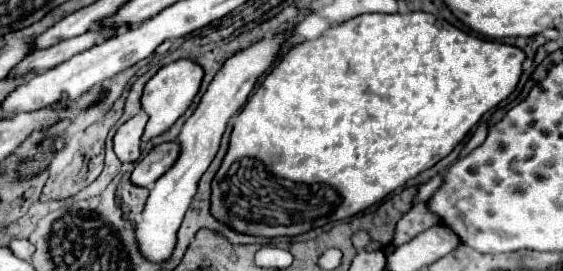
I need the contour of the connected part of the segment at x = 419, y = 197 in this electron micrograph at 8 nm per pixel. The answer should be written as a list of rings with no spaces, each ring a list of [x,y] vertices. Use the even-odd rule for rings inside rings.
[[[440,172],[438,176],[434,176],[428,184],[424,184],[424,186],[420,186],[420,190],[418,190],[418,194],[416,194],[416,198],[414,198],[414,204],[418,204],[418,202],[426,202],[432,194],[434,194],[434,190],[442,184],[442,178],[444,178],[444,172]]]

